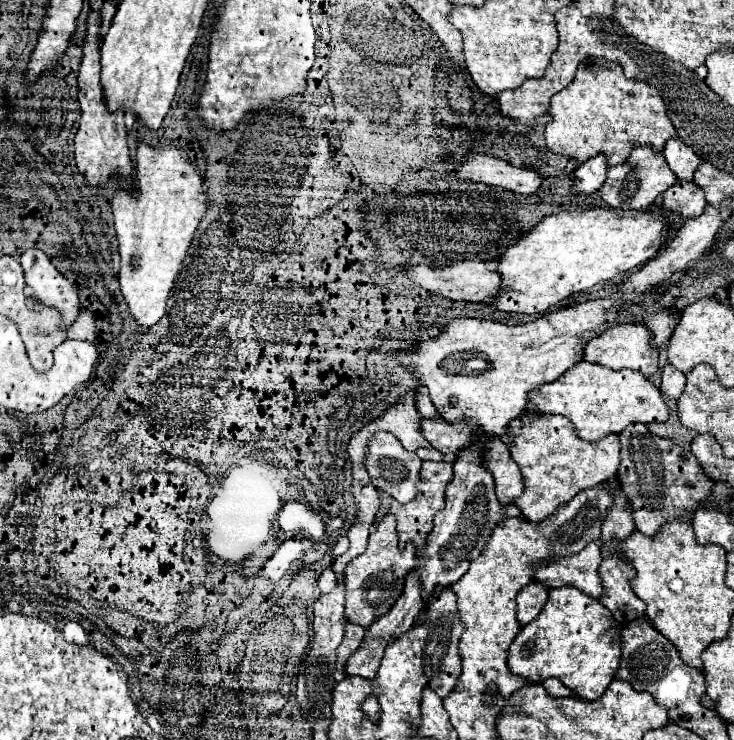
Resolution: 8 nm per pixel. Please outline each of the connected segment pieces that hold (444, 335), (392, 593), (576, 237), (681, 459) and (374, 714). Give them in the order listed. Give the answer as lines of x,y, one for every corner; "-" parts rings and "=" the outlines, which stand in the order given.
662,289
648,293
640,305
634,305
624,313
612,309
616,303
616,295
612,295
580,303
578,307
558,309
524,325
452,319
438,337
420,341
406,351
394,353
394,357
400,365
418,375
424,387
428,387
430,399
440,417
446,421
466,417
476,421
482,431
500,437
506,433
512,419
526,413
528,391
556,381
566,369
582,361
586,341
598,337
604,329
618,323
642,321
650,329
652,343
656,347
668,345
668,339
678,323
678,315
660,307
662,293
=
386,513
376,529
370,533
368,547
364,555
354,557
352,563
346,565
346,609
344,617
352,623
368,627
376,617
388,613
396,599
404,589
404,577
416,563
416,547
412,543
406,545
404,551
398,549
398,535
396,535
396,519
392,513
=
600,207
552,213
502,253
496,267
502,277
500,295
488,299
488,305
506,313
546,313
572,293
588,291
654,259
664,227
662,215
654,213
624,219
=
640,423
628,425
628,429
620,433
620,447
620,467
616,477
634,513
636,529
652,537
666,521
692,521
696,507
702,505
712,489
710,477
704,475
692,451
650,433
648,427
=
374,695
366,697
360,709
364,709
364,715
370,717
370,721
380,721
380,705
378,705
378,701
376,701

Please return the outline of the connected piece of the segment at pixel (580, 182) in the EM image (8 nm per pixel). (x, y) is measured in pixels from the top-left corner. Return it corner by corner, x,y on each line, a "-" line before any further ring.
602,155
588,159
584,165
580,165
576,169
574,183
572,183
574,193
586,193
586,195
596,193
604,185
606,169
608,169
608,165
606,165
606,159

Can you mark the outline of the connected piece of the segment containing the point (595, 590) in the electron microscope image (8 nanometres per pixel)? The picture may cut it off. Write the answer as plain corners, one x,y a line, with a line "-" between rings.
596,543
586,545
584,551
572,555
572,557
550,557
536,569
536,583
542,583
546,587
564,587
574,585
576,589
600,597
602,595
602,581
598,577
598,565
600,565
600,547

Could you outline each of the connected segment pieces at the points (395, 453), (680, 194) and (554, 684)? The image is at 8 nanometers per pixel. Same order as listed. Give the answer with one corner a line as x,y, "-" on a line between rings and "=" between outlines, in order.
380,431
380,433
376,433
368,441
368,453
364,457
364,465
366,465
368,473
370,473
370,481
376,485
376,489
388,493
390,497
394,497
400,503
412,501
414,487
420,481
420,465
422,465
422,459
416,453
406,451
392,433
=
674,183
664,191
660,207
664,211
678,213
684,219
700,217
706,207
704,191
700,191
700,187
696,187
694,183
=
552,677
552,679
546,679
542,685
544,685
544,689
546,689
550,695
554,695
554,697
574,695
574,693
572,693
572,691
570,691
562,681
560,681
560,679
554,679
554,677

